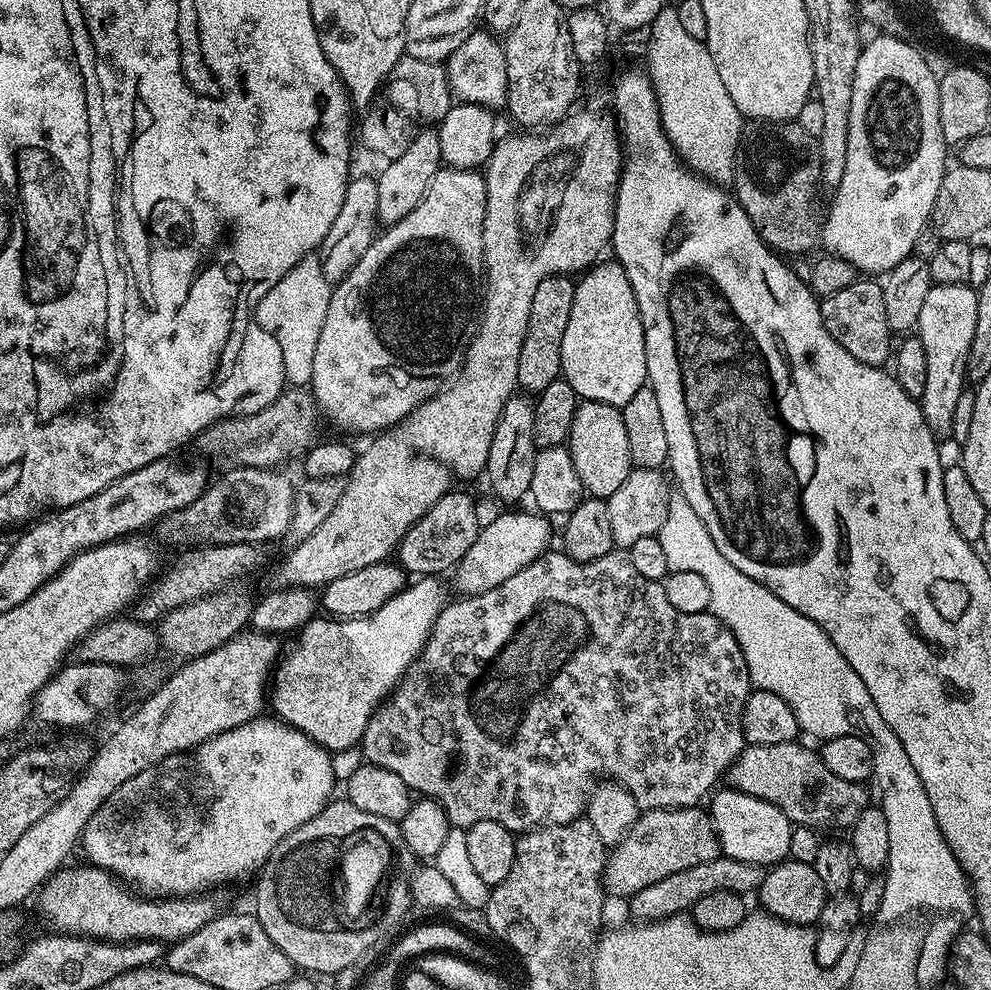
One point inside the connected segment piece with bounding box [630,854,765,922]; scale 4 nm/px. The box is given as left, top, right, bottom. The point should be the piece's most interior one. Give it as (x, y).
(674, 895)

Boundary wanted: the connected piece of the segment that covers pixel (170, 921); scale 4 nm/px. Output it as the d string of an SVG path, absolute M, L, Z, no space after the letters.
M65 866L52 873L39 889L40 912L60 934L90 936L113 944L127 944L138 940L155 940L171 946L177 940L202 930L221 911L212 894L149 898L137 894L104 868L71 868Z

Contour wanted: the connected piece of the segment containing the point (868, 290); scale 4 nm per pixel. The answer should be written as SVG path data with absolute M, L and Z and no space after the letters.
M857 278L846 290L838 290L838 294L830 294L820 300L820 313L826 330L860 364L868 364L871 368L879 368L889 363L894 352L894 333L890 330L890 322L886 322L886 298L884 285L872 278Z

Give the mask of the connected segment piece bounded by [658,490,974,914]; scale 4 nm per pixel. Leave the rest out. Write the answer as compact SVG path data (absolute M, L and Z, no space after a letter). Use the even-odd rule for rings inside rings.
M679 490L673 491L670 510L666 510L666 522L662 522L662 530L658 533L658 537L661 542L662 551L666 556L666 566L669 570L672 572L697 572L698 574L702 574L706 586L710 586L709 609L712 615L717 616L732 631L734 638L740 643L740 649L746 658L748 676L752 679L753 685L761 692L773 692L774 694L778 694L778 698L785 700L790 706L790 710L794 710L794 718L800 723L801 733L807 734L809 732L812 736L820 736L819 739L821 741L829 740L835 736L857 736L868 743L872 751L872 775L875 783L878 782L884 787L880 792L880 796L884 799L882 807L886 814L886 826L890 826L890 854L888 855L886 871L891 874L892 880L896 880L896 876L904 876L904 880L940 880L940 888L952 888L952 892L956 892L956 905L959 906L960 912L964 914L966 912L971 913L974 908L974 896L970 891L970 881L964 875L964 869L960 867L960 863L956 861L956 855L953 854L952 847L944 841L944 835L936 821L934 806L926 794L926 786L922 786L922 778L918 778L918 770L914 770L914 766L910 762L910 757L906 755L906 750L902 747L898 734L894 734L894 730L890 730L890 726L886 726L882 714L878 714L878 706L874 706L874 698L870 698L870 690L866 690L866 682L862 682L862 678L852 669L850 662L846 662L846 658L842 658L838 646L834 646L834 642L830 642L827 634L810 618L798 614L798 610L786 606L786 602L782 602L782 598L778 598L773 592L766 590L766 586L754 582L754 578L750 578L746 574L742 574L734 566L730 566L730 562L726 562L726 558L722 558L718 546L714 546L714 538L710 538L710 530L706 530L702 518L698 518L698 514L691 508L690 502L686 502L686 494L682 494Z

